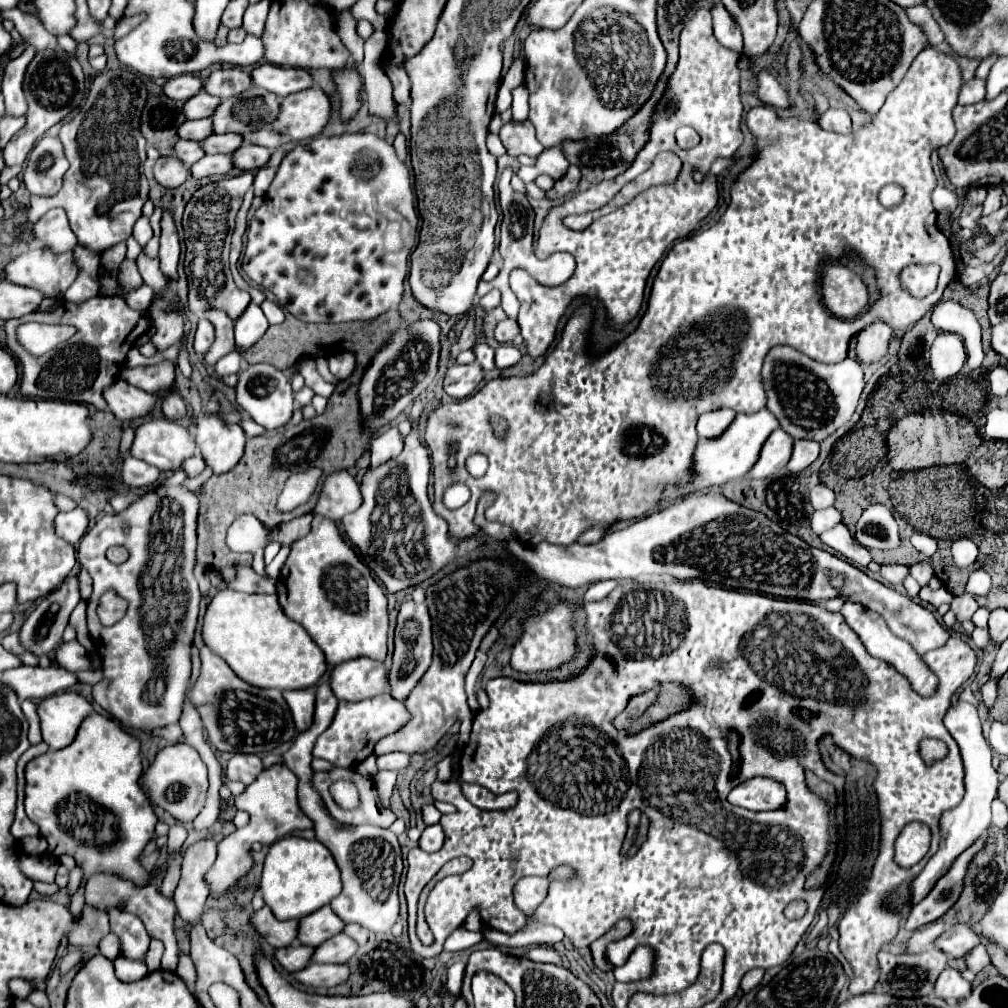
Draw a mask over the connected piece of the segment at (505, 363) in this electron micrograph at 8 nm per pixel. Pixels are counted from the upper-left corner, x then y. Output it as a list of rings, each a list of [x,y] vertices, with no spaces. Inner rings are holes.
[[[513,344],[499,346],[495,352],[495,366],[497,368],[509,368],[521,360],[521,352]]]

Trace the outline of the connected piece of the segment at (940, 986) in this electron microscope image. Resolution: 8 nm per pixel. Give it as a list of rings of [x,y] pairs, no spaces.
[[[947,966],[935,984],[935,994],[949,1000],[959,1000],[971,994],[971,982],[967,982],[957,968]]]

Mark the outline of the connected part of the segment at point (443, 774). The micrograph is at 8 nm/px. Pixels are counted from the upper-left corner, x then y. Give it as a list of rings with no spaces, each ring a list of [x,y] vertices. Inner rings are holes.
[[[455,751],[453,754],[449,755],[445,759],[443,759],[441,762],[437,764],[437,780],[439,781],[448,781],[452,774],[452,767],[451,763],[453,760],[453,757],[457,755],[457,752]]]

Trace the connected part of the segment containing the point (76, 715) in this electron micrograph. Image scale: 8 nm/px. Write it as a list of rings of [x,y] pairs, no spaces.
[[[57,692],[37,704],[41,734],[51,750],[61,750],[73,742],[81,722],[93,714],[93,706],[77,692]]]

